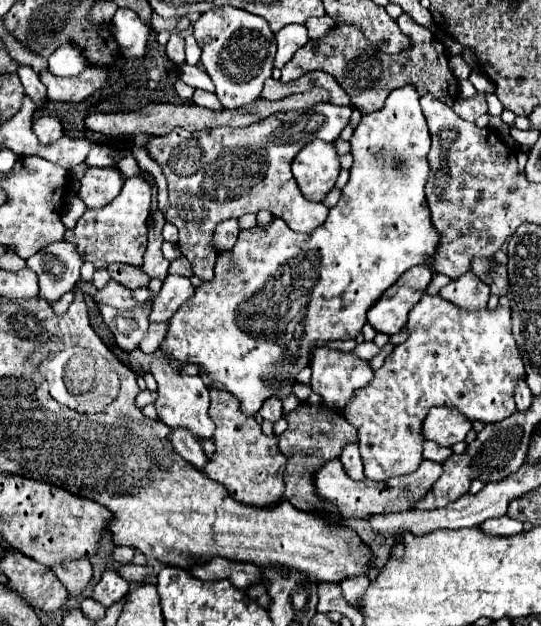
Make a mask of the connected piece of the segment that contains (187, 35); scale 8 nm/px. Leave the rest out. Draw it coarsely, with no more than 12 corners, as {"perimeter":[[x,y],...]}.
{"perimeter":[[193,26],[181,33],[185,40],[185,62],[195,66],[201,48],[193,36]]}

